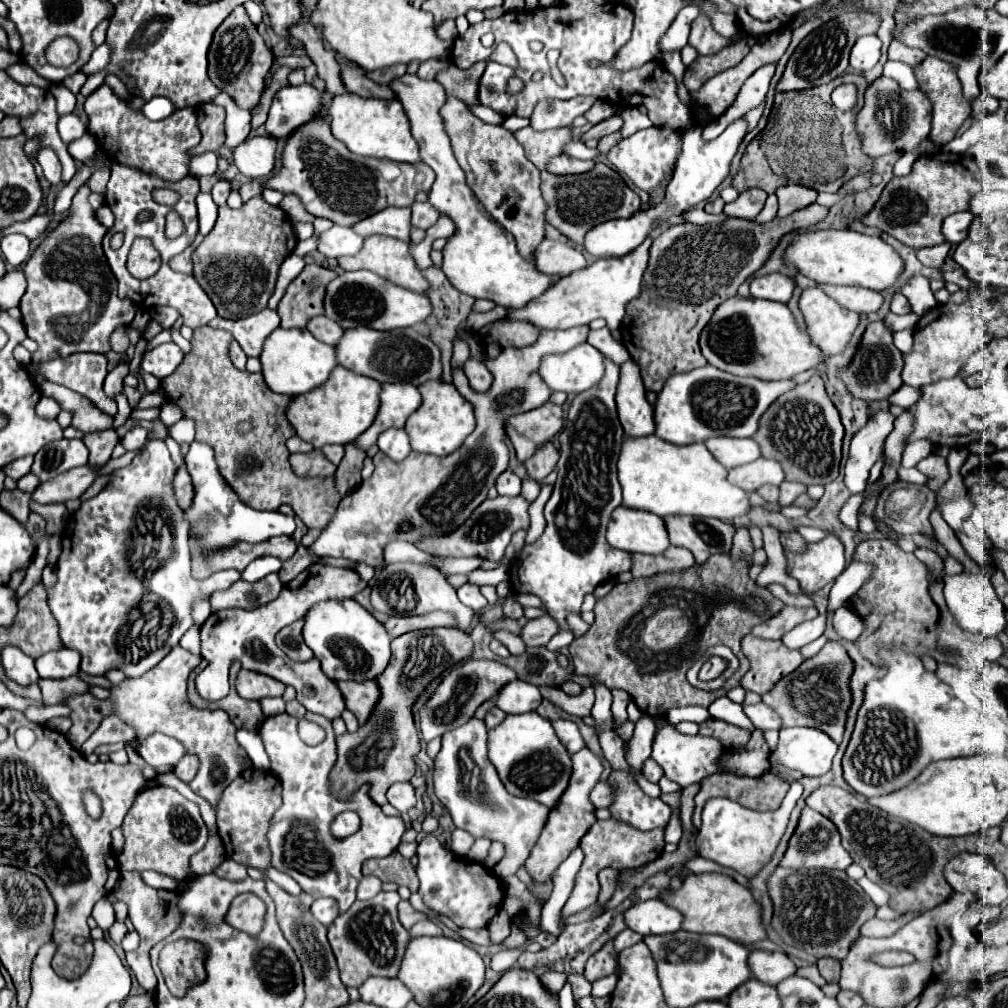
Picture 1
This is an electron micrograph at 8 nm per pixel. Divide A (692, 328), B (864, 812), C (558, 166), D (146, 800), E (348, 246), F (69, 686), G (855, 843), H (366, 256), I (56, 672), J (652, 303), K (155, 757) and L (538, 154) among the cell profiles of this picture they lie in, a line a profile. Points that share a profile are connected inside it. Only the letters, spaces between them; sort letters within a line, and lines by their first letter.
A J
B G
C
D
E
F
H
I
K
L

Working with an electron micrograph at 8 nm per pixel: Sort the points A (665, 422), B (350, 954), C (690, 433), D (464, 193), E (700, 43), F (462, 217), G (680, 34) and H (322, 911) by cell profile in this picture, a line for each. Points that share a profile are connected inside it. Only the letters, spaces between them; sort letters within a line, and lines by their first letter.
A C
B
D F
E
G
H

